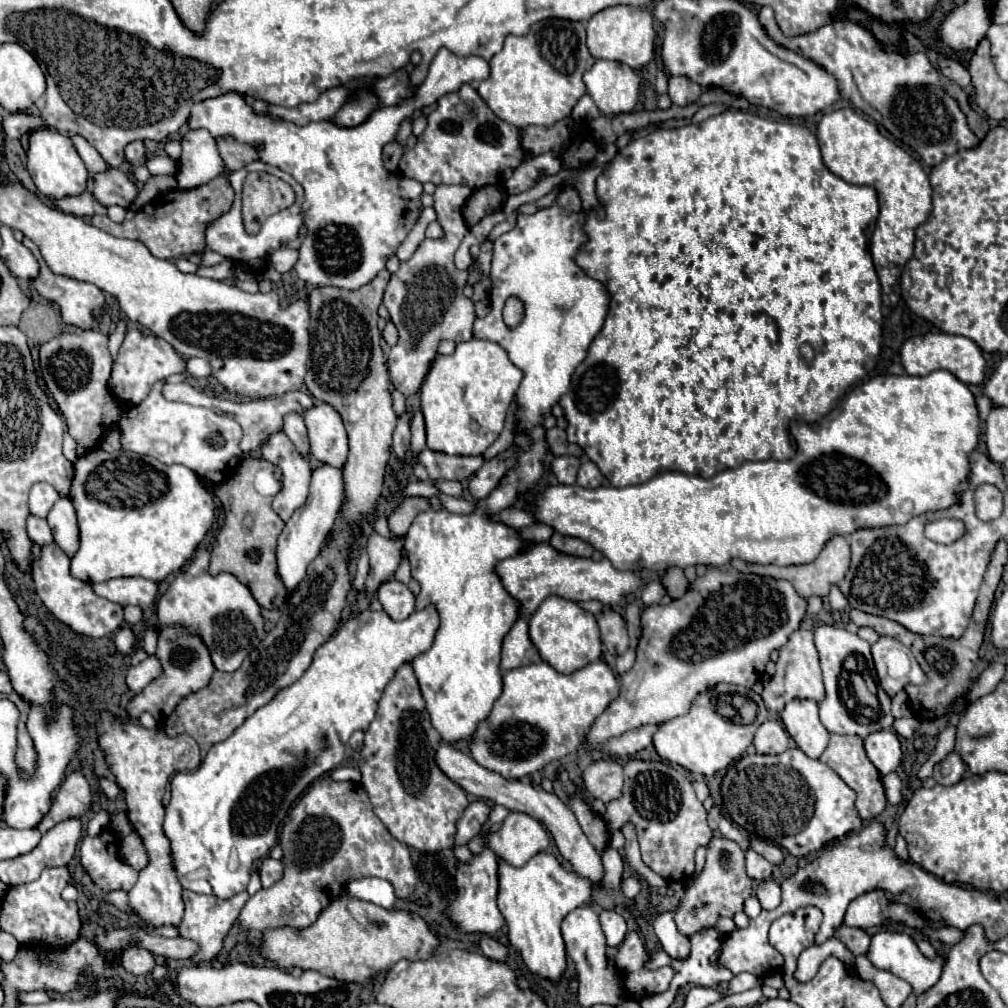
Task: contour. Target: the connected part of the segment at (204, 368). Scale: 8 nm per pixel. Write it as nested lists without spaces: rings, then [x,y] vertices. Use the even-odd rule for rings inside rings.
[[[189,358],[187,360],[187,370],[183,374],[179,374],[179,380],[185,380],[187,376],[193,378],[207,378],[211,374],[211,366],[207,360],[203,358]]]

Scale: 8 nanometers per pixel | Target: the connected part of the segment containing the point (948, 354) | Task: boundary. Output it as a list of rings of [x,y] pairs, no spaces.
[[[929,332],[925,336],[915,336],[903,344],[901,362],[905,366],[905,372],[911,376],[923,376],[943,368],[943,370],[949,370],[953,376],[957,376],[965,384],[981,384],[985,380],[983,352],[973,340],[965,336],[953,336],[945,332]]]

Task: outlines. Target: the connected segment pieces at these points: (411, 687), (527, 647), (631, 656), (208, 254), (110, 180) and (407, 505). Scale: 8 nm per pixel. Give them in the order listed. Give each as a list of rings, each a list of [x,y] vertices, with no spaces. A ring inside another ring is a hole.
[[[403,664],[385,686],[377,716],[365,732],[359,770],[363,774],[361,784],[387,830],[397,840],[421,852],[451,848],[455,842],[457,820],[469,804],[465,790],[451,782],[435,762],[441,744],[443,738],[431,724],[413,668]]]
[[[519,618],[509,634],[503,638],[503,648],[501,648],[501,670],[513,670],[519,666],[527,666],[531,662],[541,662],[541,656],[537,648],[533,646],[529,632],[527,632],[527,620]]]
[[[629,648],[625,654],[621,654],[621,656],[617,658],[617,672],[619,672],[619,674],[627,672],[635,663],[635,659],[636,651],[633,650],[633,648]]]
[[[206,250],[202,255],[202,259],[199,266],[210,267],[213,264],[218,264],[223,261],[233,261],[233,260],[227,259],[216,252]]]
[[[109,168],[103,174],[95,174],[93,196],[103,206],[119,204],[123,208],[129,208],[137,196],[137,186],[121,170]]]
[[[405,498],[389,516],[389,528],[393,534],[397,536],[405,536],[405,532],[409,530],[413,518],[429,508],[429,500],[427,498]]]

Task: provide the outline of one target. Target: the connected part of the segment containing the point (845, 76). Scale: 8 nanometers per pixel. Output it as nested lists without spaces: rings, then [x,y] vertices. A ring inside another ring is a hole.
[[[769,6],[761,8],[759,22],[777,44],[799,52],[801,56],[817,62],[827,72],[831,72],[839,82],[841,94],[849,98],[855,104],[855,108],[861,108],[871,116],[875,114],[875,110],[879,110],[879,114],[883,116],[881,124],[891,132],[891,136],[901,144],[911,146],[917,154],[921,154],[927,166],[937,166],[947,156],[979,144],[979,138],[967,126],[965,114],[959,110],[957,102],[943,90],[937,70],[931,66],[931,62],[923,52],[917,52],[911,56],[885,52],[869,30],[849,20],[839,20],[819,28],[817,32],[795,36],[795,38],[783,36],[783,32],[775,22],[773,10]],[[861,96],[875,110],[867,108]]]

